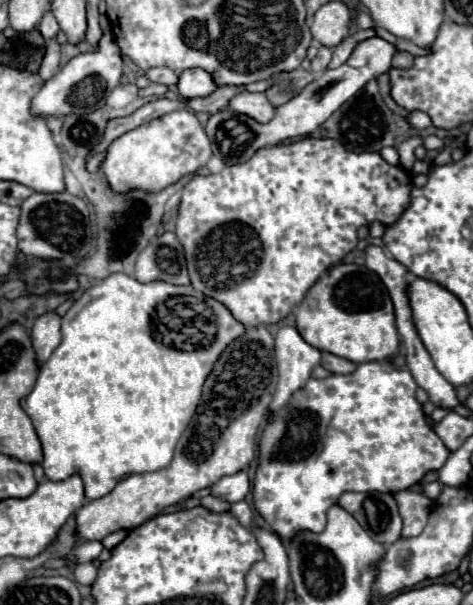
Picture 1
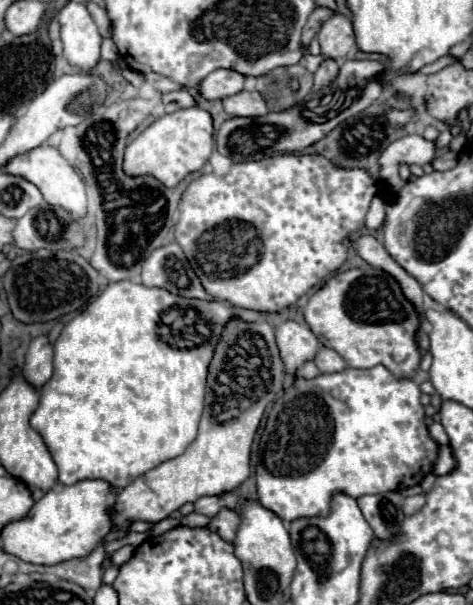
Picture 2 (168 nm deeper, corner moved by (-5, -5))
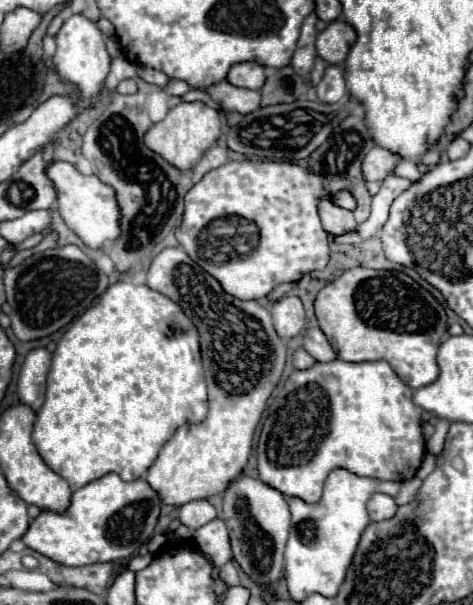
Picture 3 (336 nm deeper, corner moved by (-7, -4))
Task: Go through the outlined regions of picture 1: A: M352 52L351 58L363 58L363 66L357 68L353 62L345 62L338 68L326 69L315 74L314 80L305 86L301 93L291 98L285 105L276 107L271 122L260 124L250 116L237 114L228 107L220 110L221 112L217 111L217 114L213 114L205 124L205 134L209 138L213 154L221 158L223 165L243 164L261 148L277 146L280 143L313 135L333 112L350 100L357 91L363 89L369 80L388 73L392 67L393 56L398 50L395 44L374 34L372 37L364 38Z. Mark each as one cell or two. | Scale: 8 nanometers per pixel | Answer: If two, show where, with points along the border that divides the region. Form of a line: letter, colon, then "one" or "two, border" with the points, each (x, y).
A: one

